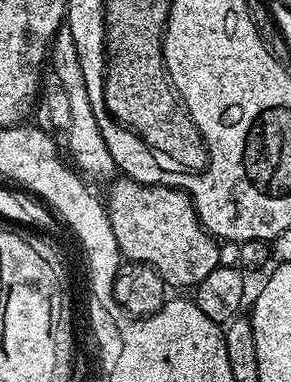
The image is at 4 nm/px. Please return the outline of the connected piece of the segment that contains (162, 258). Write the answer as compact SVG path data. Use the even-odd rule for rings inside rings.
M118 175L109 186L107 211L111 230L115 230L118 250L126 261L153 267L170 289L192 289L219 267L218 241L201 227L192 200L181 189L140 184L123 175Z

